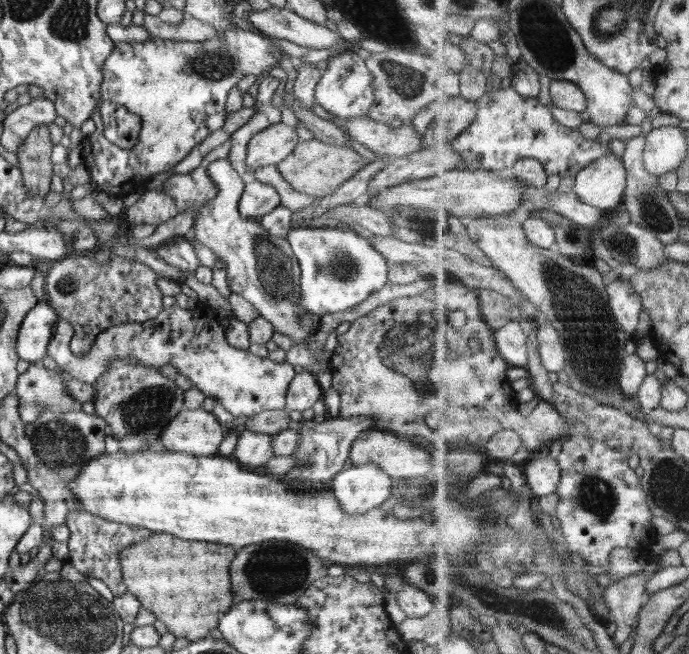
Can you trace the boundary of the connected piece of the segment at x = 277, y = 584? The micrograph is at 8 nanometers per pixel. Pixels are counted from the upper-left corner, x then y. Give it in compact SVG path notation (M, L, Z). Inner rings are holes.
M286 540L267 541L237 551L230 564L230 581L237 600L264 600L276 602L284 596L298 596L314 583L328 575L328 563L314 552Z

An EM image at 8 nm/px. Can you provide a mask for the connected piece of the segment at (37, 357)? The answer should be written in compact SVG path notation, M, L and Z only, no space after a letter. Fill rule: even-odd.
M39 302L24 317L18 331L16 352L29 364L42 364L48 356L48 344L55 324L60 320L55 310L46 302Z

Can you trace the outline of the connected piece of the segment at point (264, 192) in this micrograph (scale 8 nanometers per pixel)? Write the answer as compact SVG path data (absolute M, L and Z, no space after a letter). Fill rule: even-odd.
M249 178L239 200L239 213L246 218L261 218L280 204L278 191L270 183Z

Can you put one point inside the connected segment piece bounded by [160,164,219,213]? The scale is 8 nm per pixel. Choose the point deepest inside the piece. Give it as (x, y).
(189, 190)

